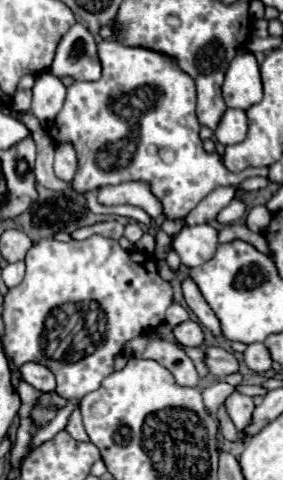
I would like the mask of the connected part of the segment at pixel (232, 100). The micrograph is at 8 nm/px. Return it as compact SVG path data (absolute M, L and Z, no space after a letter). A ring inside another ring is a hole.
M248 54L236 56L228 70L222 86L222 96L228 108L248 110L262 100L262 80L256 58Z

